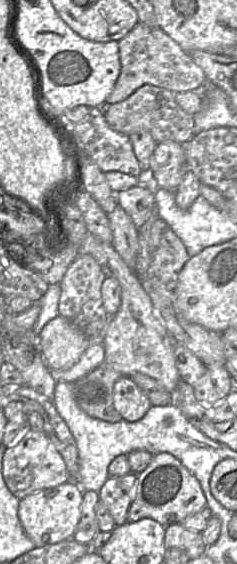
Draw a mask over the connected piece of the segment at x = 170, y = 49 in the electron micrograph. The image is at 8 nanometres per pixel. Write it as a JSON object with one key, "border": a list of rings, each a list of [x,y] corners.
{"border":[[[139,22],[118,43],[121,71],[105,104],[122,102],[144,85],[153,85],[177,93],[195,91],[207,81],[203,69],[195,63],[191,53],[183,50],[160,27],[148,26]]]}

